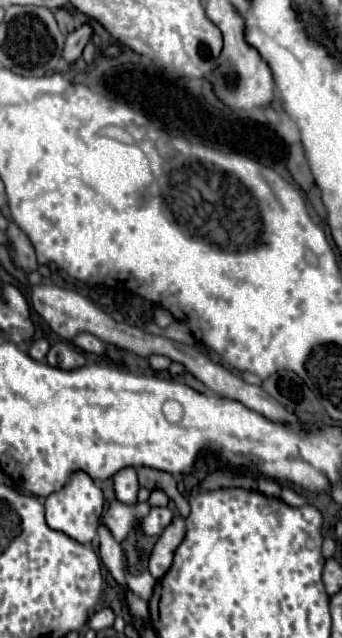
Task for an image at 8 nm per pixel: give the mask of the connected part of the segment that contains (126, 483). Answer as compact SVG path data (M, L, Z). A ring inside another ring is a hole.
M125 467L119 473L115 473L113 477L115 483L115 495L121 503L137 503L137 473L135 467Z

